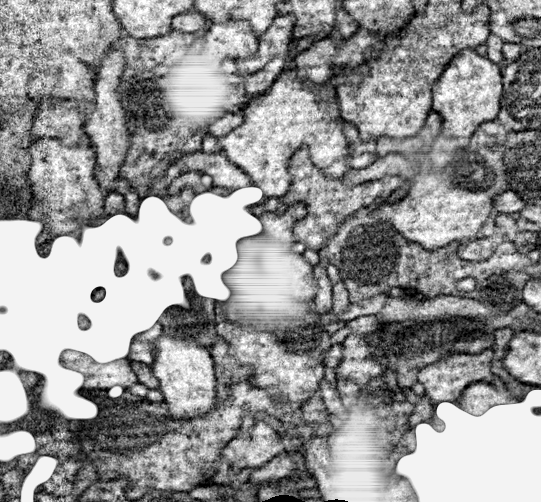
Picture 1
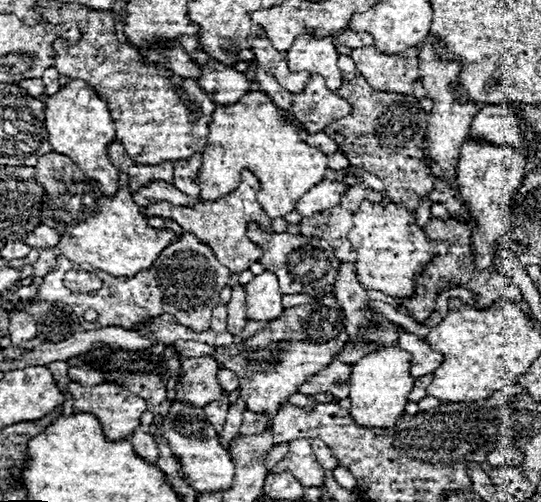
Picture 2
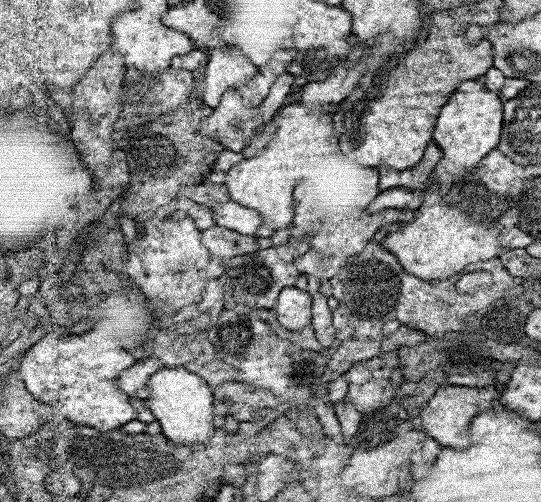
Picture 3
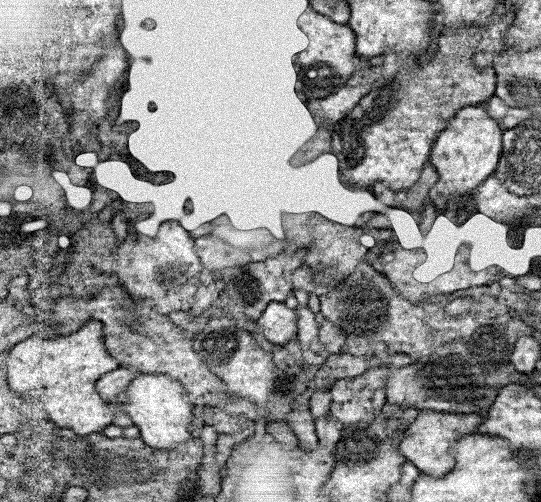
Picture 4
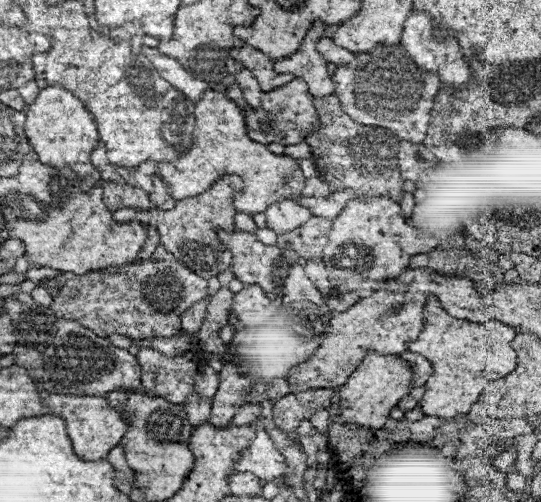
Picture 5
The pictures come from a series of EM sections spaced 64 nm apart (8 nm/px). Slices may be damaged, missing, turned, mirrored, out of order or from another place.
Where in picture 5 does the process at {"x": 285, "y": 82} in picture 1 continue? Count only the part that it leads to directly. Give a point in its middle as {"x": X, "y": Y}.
{"x": 220, "y": 145}

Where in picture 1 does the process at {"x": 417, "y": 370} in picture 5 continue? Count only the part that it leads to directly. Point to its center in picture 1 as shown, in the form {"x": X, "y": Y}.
{"x": 143, "y": 348}

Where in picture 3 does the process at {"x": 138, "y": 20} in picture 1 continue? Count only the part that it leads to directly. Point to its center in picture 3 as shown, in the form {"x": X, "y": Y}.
{"x": 145, "y": 44}

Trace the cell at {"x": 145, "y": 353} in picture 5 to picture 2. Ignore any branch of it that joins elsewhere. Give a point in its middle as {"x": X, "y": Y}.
{"x": 198, "y": 384}

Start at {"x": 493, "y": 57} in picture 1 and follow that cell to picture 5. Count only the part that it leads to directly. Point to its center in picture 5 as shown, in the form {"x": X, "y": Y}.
{"x": 28, "y": 91}

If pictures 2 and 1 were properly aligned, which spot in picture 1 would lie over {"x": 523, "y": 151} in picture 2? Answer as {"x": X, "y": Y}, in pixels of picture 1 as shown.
{"x": 26, "y": 144}

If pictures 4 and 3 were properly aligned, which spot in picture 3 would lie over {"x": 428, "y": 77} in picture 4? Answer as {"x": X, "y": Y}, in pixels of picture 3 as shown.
{"x": 425, "y": 53}

